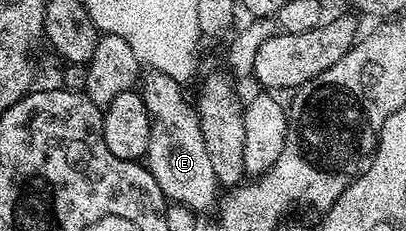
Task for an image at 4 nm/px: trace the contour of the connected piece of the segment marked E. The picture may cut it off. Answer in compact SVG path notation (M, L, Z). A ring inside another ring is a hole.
M154 71L148 75L144 77L145 85L143 80L139 91L153 122L147 153L149 173L155 182L159 182L159 190L163 190L166 201L173 203L174 200L193 212L212 209L219 200L219 185L215 170L211 170L211 154L207 154L207 142L203 140L196 107L185 97L186 89L175 82L175 78Z

